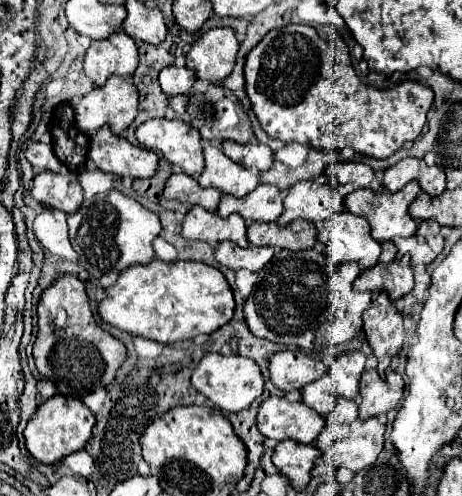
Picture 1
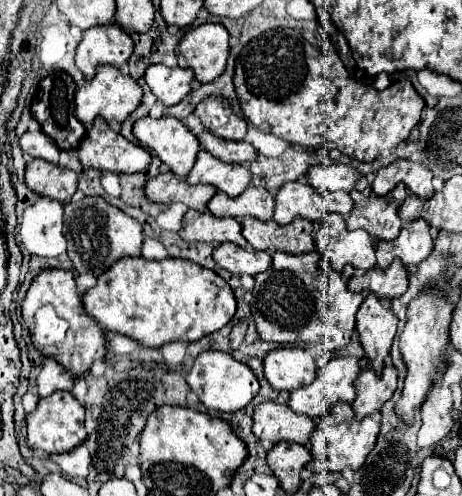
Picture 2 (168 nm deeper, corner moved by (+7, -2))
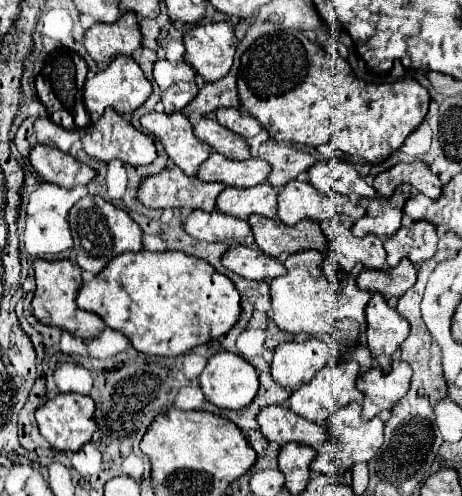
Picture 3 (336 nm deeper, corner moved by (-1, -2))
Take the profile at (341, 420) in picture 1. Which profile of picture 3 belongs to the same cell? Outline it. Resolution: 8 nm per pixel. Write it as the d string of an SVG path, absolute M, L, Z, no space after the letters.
M350 403L342 409L338 409L330 419L326 420L326 429L328 430L328 439L322 445L320 453L312 461L310 469L316 473L334 475L334 469L338 475L348 471L356 463L368 463L380 449L382 439L384 439L384 423L380 417L374 417L370 421L364 421L360 417L362 407L358 403Z

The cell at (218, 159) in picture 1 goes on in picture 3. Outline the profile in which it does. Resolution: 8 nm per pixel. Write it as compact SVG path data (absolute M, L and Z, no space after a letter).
M214 151L210 159L206 159L200 165L198 177L202 181L220 181L228 187L248 189L266 181L268 173L270 173L270 167L262 159L252 157L246 161L230 161L224 155Z

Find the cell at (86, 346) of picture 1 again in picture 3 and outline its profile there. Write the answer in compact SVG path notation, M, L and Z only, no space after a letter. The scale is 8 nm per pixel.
M36 259L34 271L36 271L36 293L34 293L34 299L32 299L32 313L40 323L64 329L78 339L94 339L106 329L106 323L100 315L82 311L76 305L76 295L82 287L82 277L80 277L78 265L70 263L68 259L62 259L62 261Z

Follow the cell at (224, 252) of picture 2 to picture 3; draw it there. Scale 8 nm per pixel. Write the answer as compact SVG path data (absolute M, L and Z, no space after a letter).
M244 245L230 247L222 255L222 265L242 275L244 279L254 279L254 281L272 281L274 277L286 273L286 267L278 259Z

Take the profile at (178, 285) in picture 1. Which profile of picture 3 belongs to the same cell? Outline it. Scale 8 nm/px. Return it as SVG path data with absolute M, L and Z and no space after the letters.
M140 251L140 253L124 253L112 259L104 271L100 271L90 283L80 287L76 297L78 307L84 311L92 311L100 315L108 327L124 333L134 349L146 355L182 355L192 347L208 343L224 335L228 329L236 325L240 319L240 295L234 283L218 273L204 259L196 259L192 255L184 255L180 251Z

